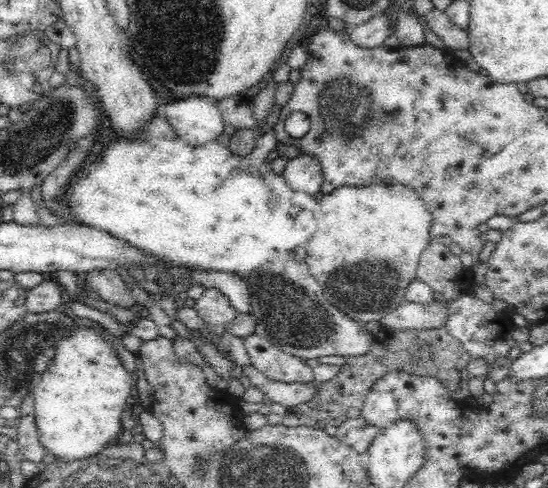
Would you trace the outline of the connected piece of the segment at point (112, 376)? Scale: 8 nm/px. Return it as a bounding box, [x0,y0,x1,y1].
[33,326,136,462]

